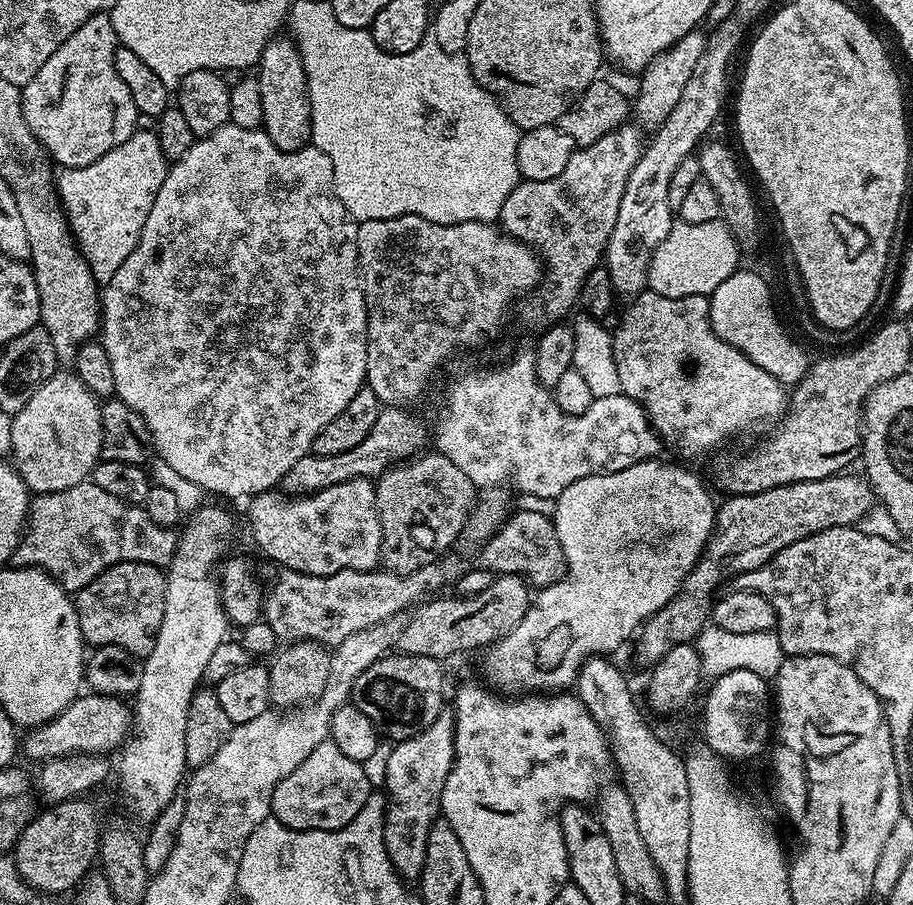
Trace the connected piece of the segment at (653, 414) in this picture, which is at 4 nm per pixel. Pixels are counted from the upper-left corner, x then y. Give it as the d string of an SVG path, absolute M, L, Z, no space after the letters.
M645 290L629 304L632 305L625 310L620 325L611 333L621 393L643 406L656 435L678 455L696 460L722 447L724 440L732 440L759 424L776 422L783 417L786 411L785 385L714 332L708 296L670 298Z

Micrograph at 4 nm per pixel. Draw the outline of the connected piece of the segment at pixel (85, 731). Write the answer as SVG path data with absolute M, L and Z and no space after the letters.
M81 694L52 720L39 724L23 737L22 752L38 762L58 759L77 753L108 754L115 753L130 735L130 708L119 696L97 696Z

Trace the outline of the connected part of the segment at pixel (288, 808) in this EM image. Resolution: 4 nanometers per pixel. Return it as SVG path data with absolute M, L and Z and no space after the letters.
M332 739L322 741L278 786L272 795L272 816L281 820L295 832L310 830L330 830L337 832L346 826L366 806L370 795L368 776L364 773L365 765L354 758L346 758Z

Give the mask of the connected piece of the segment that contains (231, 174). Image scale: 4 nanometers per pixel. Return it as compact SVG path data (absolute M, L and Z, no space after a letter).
M231 122L226 123L218 130L214 130L214 134L199 137L192 143L190 150L186 150L186 154L182 154L182 158L169 167L166 178L162 182L162 190L158 190L158 198L154 198L154 206L150 206L150 214L146 214L146 226L142 226L138 246L134 246L130 258L126 258L126 262L122 262L122 266L118 266L114 278L110 278L110 282L103 285L102 343L106 354L110 354L110 366L114 370L116 396L122 402L126 402L126 406L130 406L134 410L138 410L138 414L142 414L142 418L152 435L152 446L155 455L159 459L170 462L172 469L178 470L178 474L182 474L182 478L190 478L190 482L194 482L198 487L203 488L205 493L212 495L213 492L216 496L229 496L230 499L236 500L239 496L251 498L257 496L260 492L275 489L283 481L284 476L290 470L290 466L294 466L294 462L298 462L298 458L311 453L314 438L318 438L322 426L326 426L326 422L331 422L333 418L338 418L338 414L342 414L342 410L346 410L350 398L354 398L354 394L358 394L358 390L365 387L368 375L366 370L368 311L364 301L364 285L360 279L358 224L346 210L346 206L342 206L342 202L336 197L333 182L334 170L330 158L326 158L326 154L315 148L315 146L309 146L297 152L283 152L278 150L278 146L274 146L274 142L270 142L268 135L260 128L243 128Z

